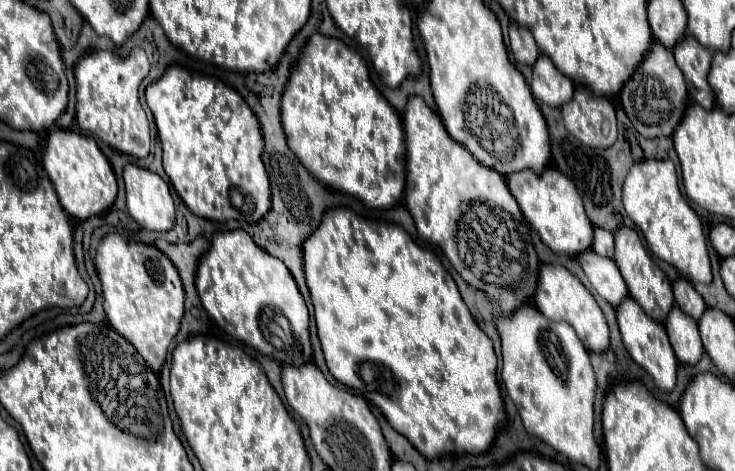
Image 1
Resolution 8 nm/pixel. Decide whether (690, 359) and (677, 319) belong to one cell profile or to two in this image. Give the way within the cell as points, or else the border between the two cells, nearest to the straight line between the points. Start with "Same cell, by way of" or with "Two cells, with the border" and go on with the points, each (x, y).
Same cell, by way of (687, 353)

